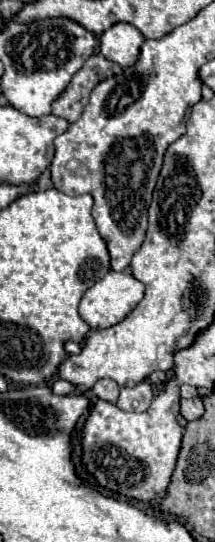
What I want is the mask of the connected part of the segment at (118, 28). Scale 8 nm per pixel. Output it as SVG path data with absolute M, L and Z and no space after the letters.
M116 23L100 37L100 53L122 67L136 63L144 35L130 23Z

